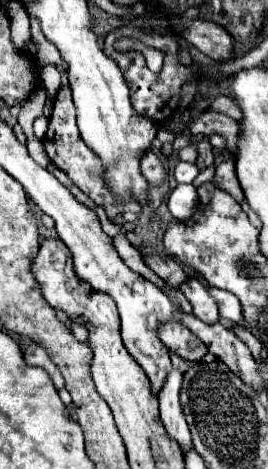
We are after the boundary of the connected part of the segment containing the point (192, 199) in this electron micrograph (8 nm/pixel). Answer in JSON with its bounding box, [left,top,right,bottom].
[169,185,199,219]

